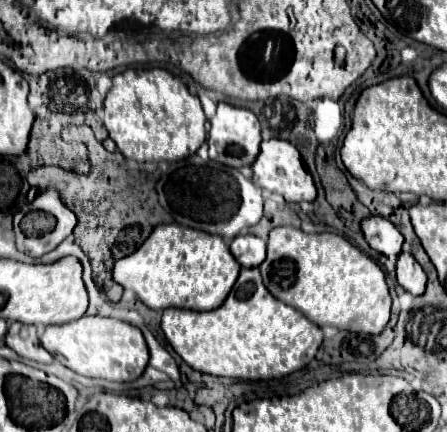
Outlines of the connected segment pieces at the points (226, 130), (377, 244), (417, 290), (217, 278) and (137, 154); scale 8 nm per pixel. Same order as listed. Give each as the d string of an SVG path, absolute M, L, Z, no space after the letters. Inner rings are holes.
M227 102L217 104L217 112L211 118L211 132L209 132L209 158L217 160L221 164L241 168L245 164L253 164L253 160L259 154L259 144L261 144L261 132L259 132L259 120L257 116L239 106L231 106Z
M367 216L361 220L361 232L367 244L385 254L385 256L397 256L401 252L403 236L399 230L383 216Z
M401 252L397 256L397 282L413 296L419 296L425 292L427 274L409 252Z
M159 224L139 250L113 266L113 280L129 288L151 310L169 306L189 310L213 310L231 292L241 266L231 256L223 238L181 224Z
M163 68L125 70L113 76L113 86L103 102L103 124L109 138L125 158L135 162L175 162L193 156L205 142L205 114L199 98Z

